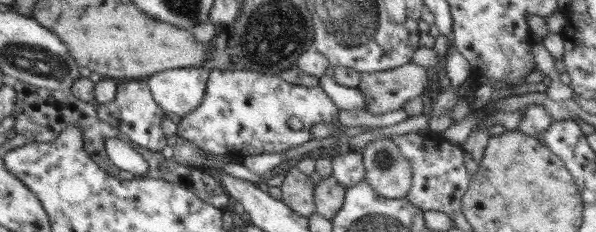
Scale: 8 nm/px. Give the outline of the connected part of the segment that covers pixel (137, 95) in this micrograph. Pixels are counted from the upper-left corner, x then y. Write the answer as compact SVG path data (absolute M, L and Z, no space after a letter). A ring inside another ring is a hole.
M123 79L116 85L116 98L108 104L96 106L97 116L103 121L113 125L116 129L125 133L130 141L142 147L160 151L166 147L166 136L161 123L166 117L164 110L154 102L146 82L139 83L136 80Z

